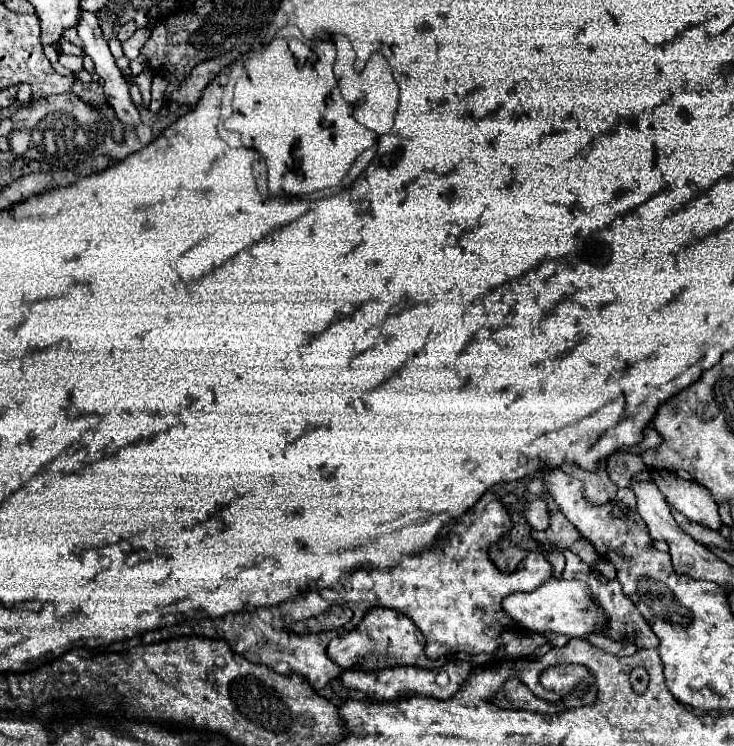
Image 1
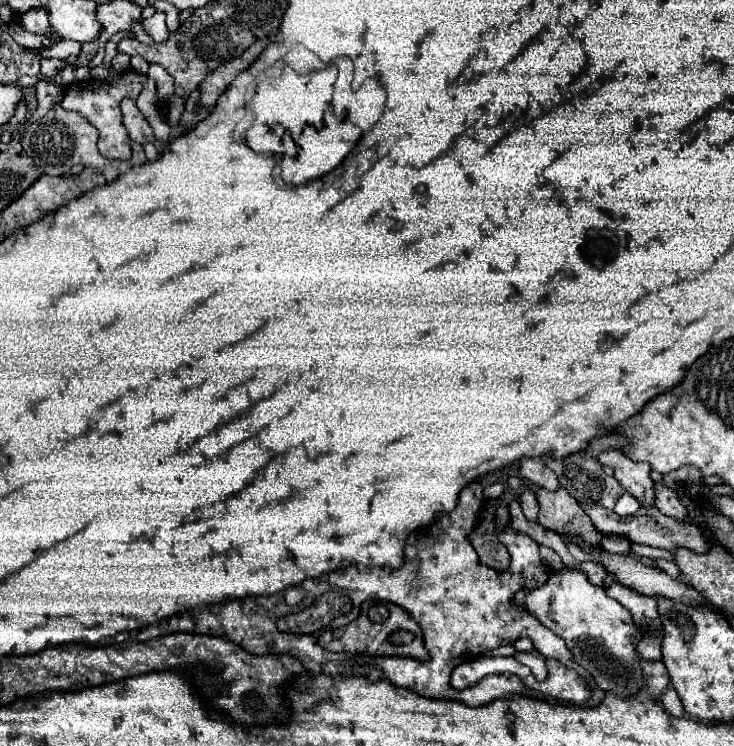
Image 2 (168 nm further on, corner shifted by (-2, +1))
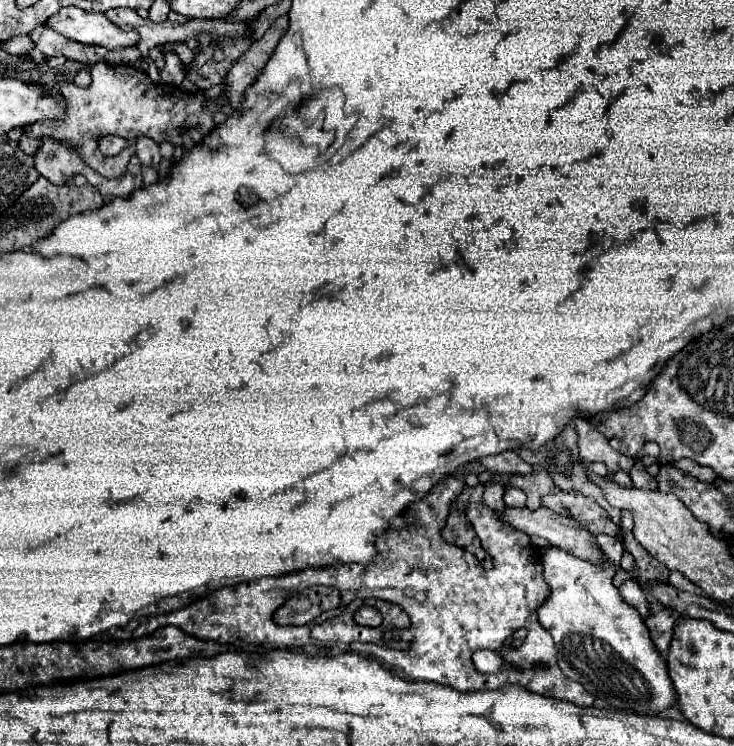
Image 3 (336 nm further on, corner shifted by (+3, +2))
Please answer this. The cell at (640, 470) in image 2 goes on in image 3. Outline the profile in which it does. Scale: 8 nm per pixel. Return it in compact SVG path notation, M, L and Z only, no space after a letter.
M574 418L574 428L578 432L578 448L580 448L580 458L586 462L586 458L594 462L604 462L608 466L608 472L616 470L630 470L634 466L634 458L628 458L606 444L606 438L596 430L590 428L590 424L584 418Z

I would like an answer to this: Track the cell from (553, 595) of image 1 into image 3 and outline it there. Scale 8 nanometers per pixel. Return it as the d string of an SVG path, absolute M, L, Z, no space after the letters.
M606 534L598 536L596 542L598 550L602 550L602 564L592 564L588 560L580 560L574 554L548 546L540 548L542 552L542 566L544 566L544 578L548 586L552 588L550 598L546 604L540 606L538 618L540 624L552 634L556 650L558 650L558 666L574 682L580 682L590 694L596 698L602 698L610 704L610 708L618 712L632 712L632 714L646 714L656 716L660 710L672 706L676 702L676 692L672 686L672 680L668 676L668 668L660 652L654 648L654 642L650 646L650 632L638 614L630 604L626 604L614 586L614 574L618 572L618 564L622 558L622 540L612 538Z

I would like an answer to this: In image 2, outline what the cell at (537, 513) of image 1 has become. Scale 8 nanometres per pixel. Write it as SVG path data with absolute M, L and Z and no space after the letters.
M525 491L521 495L521 507L523 507L523 513L527 519L531 521L537 521L539 517L539 503L537 503L537 497L533 491Z

